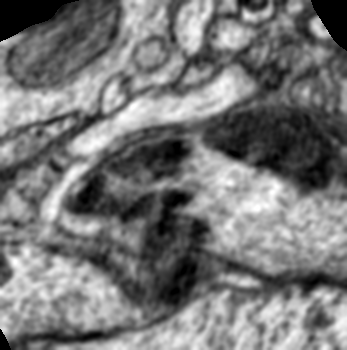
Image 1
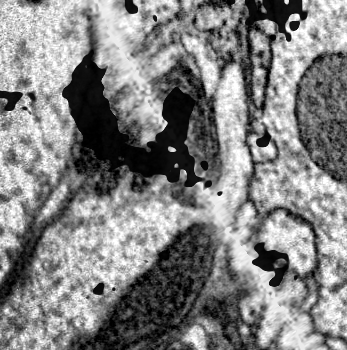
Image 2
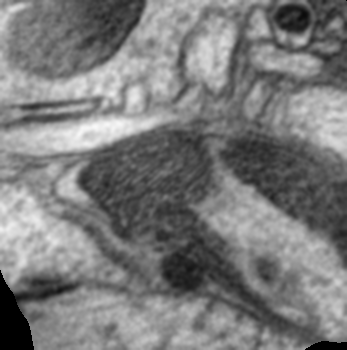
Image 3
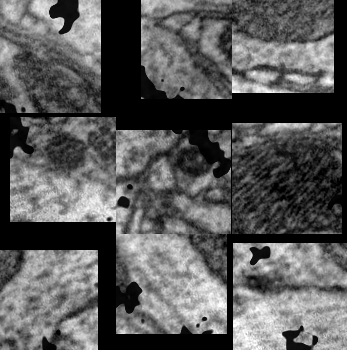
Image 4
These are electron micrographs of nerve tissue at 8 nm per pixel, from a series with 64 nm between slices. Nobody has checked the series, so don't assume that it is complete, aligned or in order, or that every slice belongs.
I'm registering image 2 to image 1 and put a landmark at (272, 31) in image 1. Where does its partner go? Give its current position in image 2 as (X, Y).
(264, 340)

